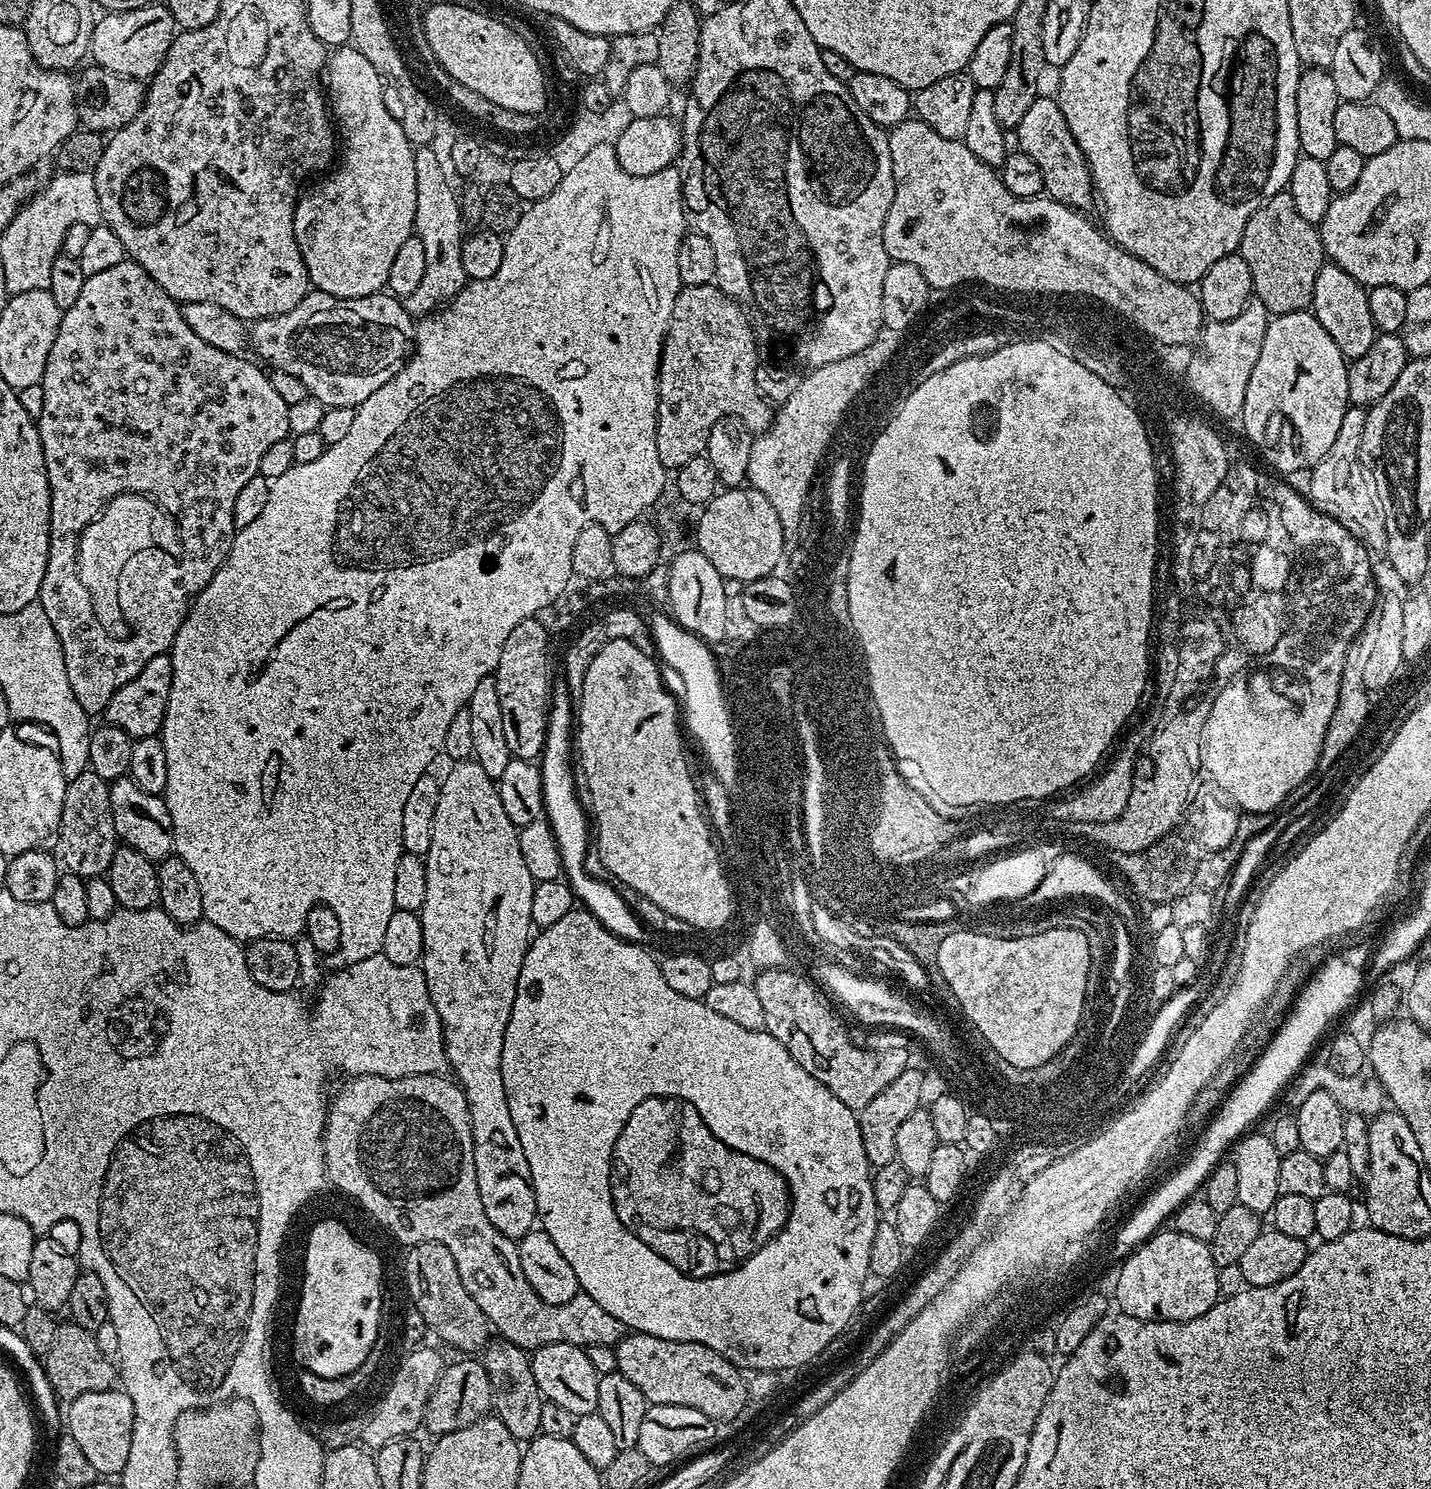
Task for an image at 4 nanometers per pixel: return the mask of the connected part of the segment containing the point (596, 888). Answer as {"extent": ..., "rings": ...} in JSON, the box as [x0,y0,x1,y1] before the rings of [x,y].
{"extent":[542,682,645,942],"rings":[[[564,682],[557,683],[550,696],[550,711],[548,714],[548,740],[544,743],[542,753],[542,771],[544,774],[544,806],[546,819],[551,824],[558,838],[558,846],[564,863],[564,876],[572,885],[579,903],[587,911],[594,913],[615,936],[633,942],[643,941],[645,925],[637,920],[634,913],[622,902],[619,891],[611,883],[603,884],[588,873],[584,859],[588,856],[588,847],[593,847],[594,832],[590,827],[590,816],[586,811],[586,801],[589,799],[588,779],[583,771],[574,768],[574,748],[568,743],[574,740],[574,707],[571,702],[570,690]]]}

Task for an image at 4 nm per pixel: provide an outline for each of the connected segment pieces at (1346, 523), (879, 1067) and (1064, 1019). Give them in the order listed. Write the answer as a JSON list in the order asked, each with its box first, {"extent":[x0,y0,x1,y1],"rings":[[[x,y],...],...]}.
[{"extent":[1307,406,1386,553],"rings":[[[1350,406],[1342,418],[1338,438],[1334,446],[1310,469],[1307,499],[1315,504],[1319,512],[1340,523],[1340,527],[1360,543],[1361,549],[1383,553],[1386,549],[1386,510],[1374,478],[1360,460],[1362,430],[1366,430],[1367,411],[1360,406]]]},{"extent":[754,966,910,1108],"rings":[[[787,966],[755,973],[754,983],[766,1017],[764,1031],[782,1042],[790,1058],[794,1058],[806,1074],[818,1078],[818,1082],[830,1089],[847,1108],[865,1108],[874,1094],[882,1094],[882,1090],[886,1090],[902,1070],[910,1067],[909,1037],[900,1030],[880,1030],[875,1033],[873,1044],[855,1040],[840,1021],[839,1014],[832,1012],[833,1001],[829,993],[815,979],[807,980],[791,970]]]},{"extent":[937,928,1094,1068],"rings":[[[1068,928],[1058,930],[1033,930],[1029,937],[1024,938],[990,938],[987,934],[974,934],[973,932],[955,932],[950,934],[943,942],[937,946],[938,962],[937,967],[942,970],[942,975],[946,978],[951,999],[956,999],[960,1003],[960,1008],[964,1011],[967,1022],[973,1029],[982,1034],[989,1048],[994,1049],[1002,1059],[1010,1063],[1011,1066],[1030,1068],[1042,1066],[1043,1063],[1050,1062],[1056,1058],[1068,1043],[1072,1042],[1073,1036],[1077,1034],[1084,1016],[1084,999],[1088,996],[1088,975],[1092,972],[1092,960],[1094,961],[1094,944],[1085,942],[1084,936],[1077,936]]]}]

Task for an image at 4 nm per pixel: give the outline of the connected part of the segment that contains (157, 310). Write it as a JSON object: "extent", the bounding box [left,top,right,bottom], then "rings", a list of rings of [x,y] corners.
{"extent":[38,258,290,714],"rings":[[[125,258],[118,262],[118,266],[110,266],[110,270],[102,270],[99,274],[84,277],[84,285],[79,291],[79,297],[74,304],[62,312],[58,334],[54,338],[54,346],[50,346],[50,358],[46,358],[46,370],[44,371],[44,401],[42,402],[42,414],[38,418],[40,429],[40,441],[46,458],[46,474],[50,482],[50,550],[46,562],[46,574],[42,574],[42,586],[38,603],[42,610],[46,610],[46,618],[50,618],[50,626],[58,634],[62,642],[62,658],[66,662],[66,678],[70,678],[70,690],[74,690],[74,698],[78,698],[78,706],[90,714],[107,713],[108,703],[126,682],[130,682],[140,672],[138,663],[138,650],[133,644],[124,640],[116,640],[98,622],[98,618],[92,609],[90,594],[86,586],[82,586],[80,573],[76,570],[76,545],[73,538],[79,537],[84,528],[106,505],[123,492],[133,492],[139,496],[148,496],[156,501],[169,516],[173,517],[177,525],[183,526],[180,531],[180,545],[183,555],[187,558],[196,558],[196,568],[205,572],[205,577],[211,578],[226,562],[226,558],[232,549],[232,543],[236,540],[237,526],[234,522],[234,502],[238,494],[250,478],[258,475],[262,454],[274,446],[274,442],[282,442],[289,439],[290,418],[288,417],[288,404],[282,402],[282,397],[276,393],[272,385],[272,377],[259,363],[251,364],[243,360],[243,355],[223,352],[210,346],[209,343],[198,338],[198,334],[186,324],[181,312],[181,305],[173,300],[138,262]]]}

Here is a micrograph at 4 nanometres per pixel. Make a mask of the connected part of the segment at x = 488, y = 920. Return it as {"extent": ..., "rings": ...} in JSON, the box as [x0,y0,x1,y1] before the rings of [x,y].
{"extent":[418,759,538,1242],"rings":[[[475,759],[461,760],[451,765],[448,777],[443,777],[438,798],[438,810],[434,813],[434,839],[430,842],[430,850],[426,857],[426,902],[422,902],[418,913],[422,922],[422,938],[424,939],[424,955],[422,967],[426,986],[430,990],[430,998],[434,1002],[434,1010],[438,1010],[438,1018],[444,1027],[444,1049],[448,1059],[448,1068],[457,1084],[464,1092],[470,1114],[470,1126],[474,1138],[474,1170],[478,1174],[478,1194],[482,1194],[482,1210],[486,1210],[486,1218],[494,1222],[494,1226],[511,1240],[519,1242],[526,1233],[532,1231],[538,1220],[536,1195],[530,1178],[530,1166],[526,1162],[526,1154],[522,1150],[522,1142],[518,1142],[518,1130],[514,1130],[514,1118],[510,1118],[510,1102],[506,1102],[506,1086],[502,1086],[502,1042],[506,1038],[506,1026],[510,1022],[510,1010],[514,1010],[514,998],[518,978],[522,974],[522,962],[528,953],[529,943],[534,935],[534,925],[530,918],[530,901],[534,899],[536,881],[532,879],[530,869],[522,859],[520,833],[515,824],[506,818],[506,810],[502,806],[502,798],[497,781],[482,770]]]}

